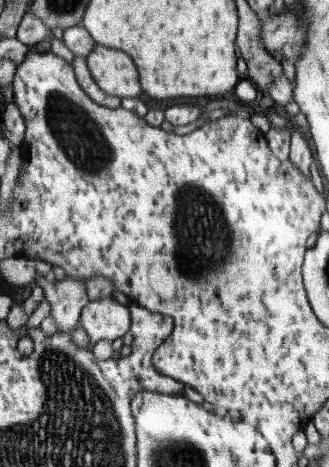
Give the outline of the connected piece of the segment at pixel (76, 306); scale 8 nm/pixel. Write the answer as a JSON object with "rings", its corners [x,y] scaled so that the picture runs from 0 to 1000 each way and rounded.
{"rings":[[[109,591],[100,610],[131,617],[179,711],[219,713],[240,696],[249,662],[274,647],[255,600],[198,595],[152,606],[137,591]]]}

